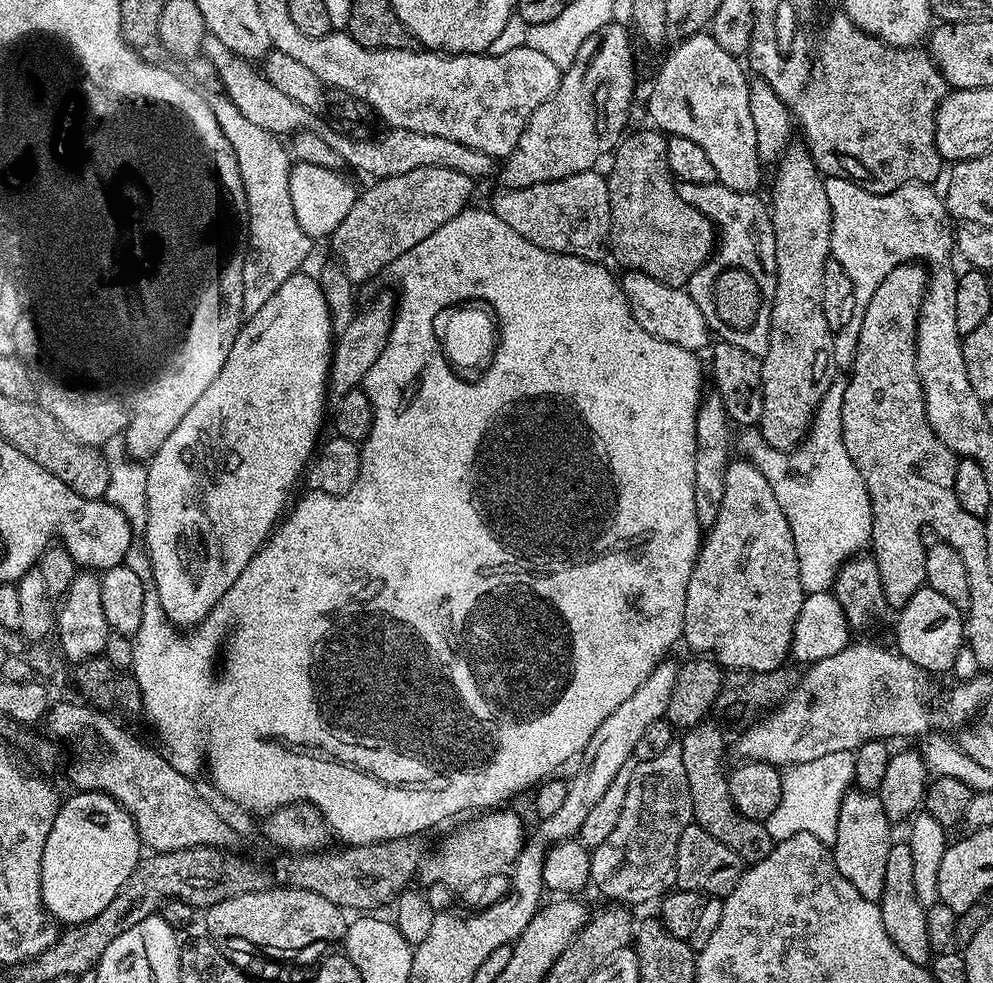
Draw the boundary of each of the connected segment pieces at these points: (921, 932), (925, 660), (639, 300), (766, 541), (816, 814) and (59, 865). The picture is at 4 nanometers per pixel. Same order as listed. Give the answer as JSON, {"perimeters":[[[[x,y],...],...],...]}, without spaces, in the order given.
{"perimeters":[[[[907,842],[893,843],[886,857],[886,879],[882,885],[882,898],[878,902],[882,914],[882,926],[890,934],[890,942],[910,958],[910,962],[927,965],[934,953],[929,935],[926,934],[927,914],[922,902],[918,902],[918,893],[914,891],[914,854],[910,854]]],[[[923,586],[899,609],[896,620],[895,651],[905,656],[921,673],[945,672],[951,673],[954,658],[958,658],[960,649],[965,647],[964,622],[961,609],[954,606],[938,590]]],[[[631,270],[623,273],[620,289],[624,291],[626,302],[630,306],[630,314],[646,330],[646,334],[654,334],[654,338],[662,338],[666,342],[674,342],[674,346],[682,346],[686,350],[699,353],[700,348],[707,349],[710,344],[710,329],[702,310],[690,298],[684,288],[675,288],[669,284],[658,282],[658,278],[650,278],[641,272]]],[[[733,459],[726,470],[722,510],[718,510],[714,526],[707,529],[703,537],[686,586],[683,643],[688,643],[693,653],[703,654],[728,670],[769,672],[785,667],[792,650],[794,624],[798,622],[805,595],[798,570],[798,554],[794,550],[792,524],[786,514],[782,514],[782,506],[778,506],[770,482],[766,482],[762,470],[758,470],[751,460]]],[[[851,752],[825,754],[814,762],[802,762],[785,767],[782,772],[782,802],[778,810],[766,821],[773,842],[790,838],[794,834],[814,834],[831,846],[836,841],[838,810],[844,796],[853,787],[854,755]]],[[[76,792],[72,794],[69,800],[67,797],[61,803],[58,814],[54,818],[54,826],[50,826],[50,835],[46,837],[46,846],[42,850],[42,902],[44,908],[48,915],[61,925],[71,926],[86,923],[90,918],[94,918],[94,914],[102,914],[102,910],[106,910],[106,906],[110,906],[110,902],[114,902],[114,898],[122,890],[122,882],[126,882],[126,878],[130,878],[130,870],[134,870],[134,866],[138,866],[141,858],[142,845],[138,830],[134,826],[131,814],[117,800],[110,798],[104,792]]]]}

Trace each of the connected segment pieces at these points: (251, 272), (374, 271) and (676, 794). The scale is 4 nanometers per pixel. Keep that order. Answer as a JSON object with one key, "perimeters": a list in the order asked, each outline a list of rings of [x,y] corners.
{"perimeters":[[[[227,98],[216,100],[212,104],[214,122],[222,126],[222,132],[230,142],[238,158],[238,168],[246,190],[248,203],[248,247],[250,249],[245,262],[245,317],[253,316],[268,299],[286,282],[286,278],[297,275],[314,244],[313,237],[305,234],[298,218],[294,214],[294,202],[291,198],[291,180],[293,157],[289,149],[282,145],[281,137],[254,126],[238,106]]],[[[426,166],[418,170],[410,170],[410,174],[398,174],[397,176],[382,176],[371,181],[368,189],[357,195],[354,206],[350,206],[350,214],[342,218],[342,222],[331,234],[330,243],[336,251],[335,259],[340,267],[346,270],[346,274],[353,282],[368,280],[376,276],[380,271],[391,269],[392,263],[406,250],[410,250],[418,242],[430,238],[438,226],[450,222],[464,208],[469,207],[472,196],[473,177],[466,174],[458,174],[458,170],[446,170],[442,166]]],[[[673,742],[666,746],[663,754],[637,763],[630,778],[630,790],[626,790],[626,803],[622,805],[618,826],[614,826],[610,838],[606,838],[602,846],[591,849],[591,887],[596,887],[608,899],[605,901],[619,902],[624,906],[644,904],[647,900],[659,901],[673,887],[676,879],[678,838],[682,838],[682,830],[686,830],[690,823],[693,823],[690,782],[686,778],[686,765],[682,762],[682,750],[679,743]]]]}

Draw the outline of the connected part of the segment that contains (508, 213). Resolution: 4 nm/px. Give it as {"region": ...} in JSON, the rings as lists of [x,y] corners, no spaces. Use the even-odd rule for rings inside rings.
{"region":[[[599,171],[579,172],[570,178],[562,178],[554,182],[538,182],[538,186],[525,188],[504,188],[493,198],[490,211],[506,226],[510,226],[522,238],[534,242],[534,246],[542,246],[551,252],[561,252],[567,256],[577,256],[583,260],[603,261],[610,248],[612,219],[610,218],[610,194],[608,182]]]}

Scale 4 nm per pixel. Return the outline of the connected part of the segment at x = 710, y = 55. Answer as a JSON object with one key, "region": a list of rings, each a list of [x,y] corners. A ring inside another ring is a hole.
{"region":[[[707,31],[683,37],[677,44],[680,45],[665,58],[652,84],[652,93],[648,96],[649,118],[656,123],[653,125],[659,131],[668,136],[681,136],[690,138],[690,142],[698,142],[698,146],[702,146],[702,150],[706,150],[706,155],[710,157],[719,183],[730,186],[730,190],[756,192],[759,189],[762,165],[758,158],[754,121],[750,115],[750,76],[745,65],[737,57],[726,54],[726,50],[722,50],[722,46],[718,46],[716,39]]]}

